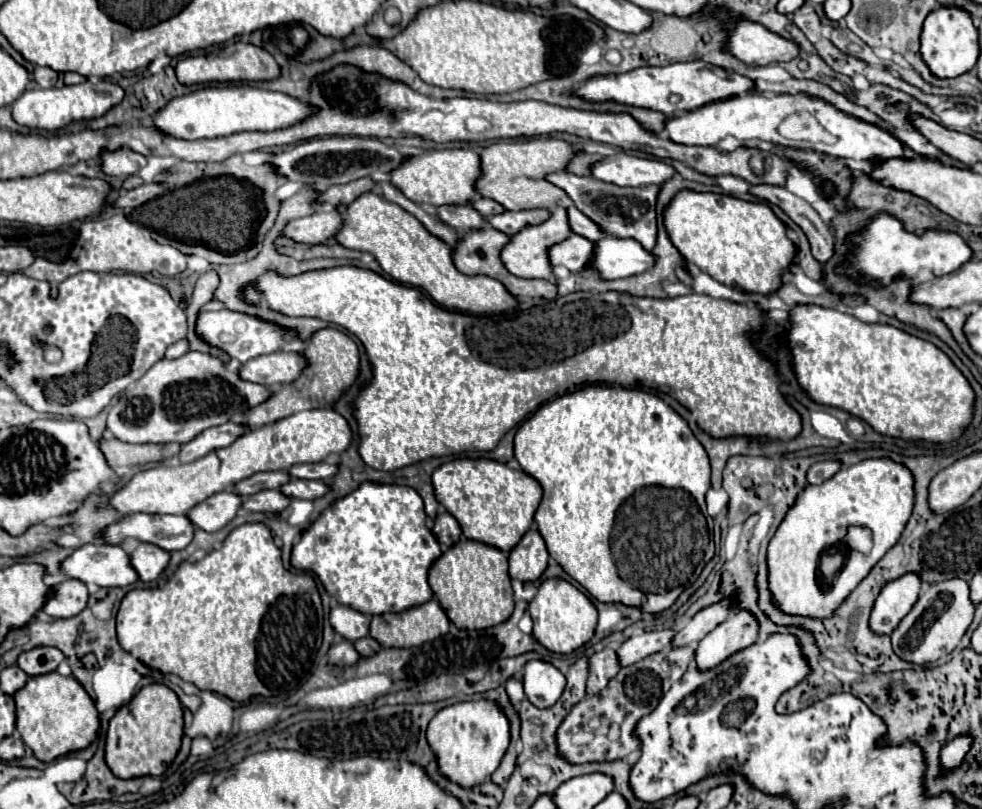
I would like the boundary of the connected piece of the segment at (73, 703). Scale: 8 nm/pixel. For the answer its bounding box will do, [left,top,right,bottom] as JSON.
[13,672,99,762]

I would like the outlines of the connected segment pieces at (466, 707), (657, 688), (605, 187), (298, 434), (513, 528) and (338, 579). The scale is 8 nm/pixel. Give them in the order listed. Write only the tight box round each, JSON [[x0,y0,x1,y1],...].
[[427,700,509,786],[555,646,693,764],[547,172,661,250],[111,410,353,514],[433,458,541,552],[291,482,441,616]]

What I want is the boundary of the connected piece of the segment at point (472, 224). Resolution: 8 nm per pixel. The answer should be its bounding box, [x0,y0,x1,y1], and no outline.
[439,204,487,232]

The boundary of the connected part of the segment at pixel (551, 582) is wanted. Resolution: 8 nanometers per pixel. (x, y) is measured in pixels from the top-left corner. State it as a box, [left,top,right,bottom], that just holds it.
[529,578,597,654]

